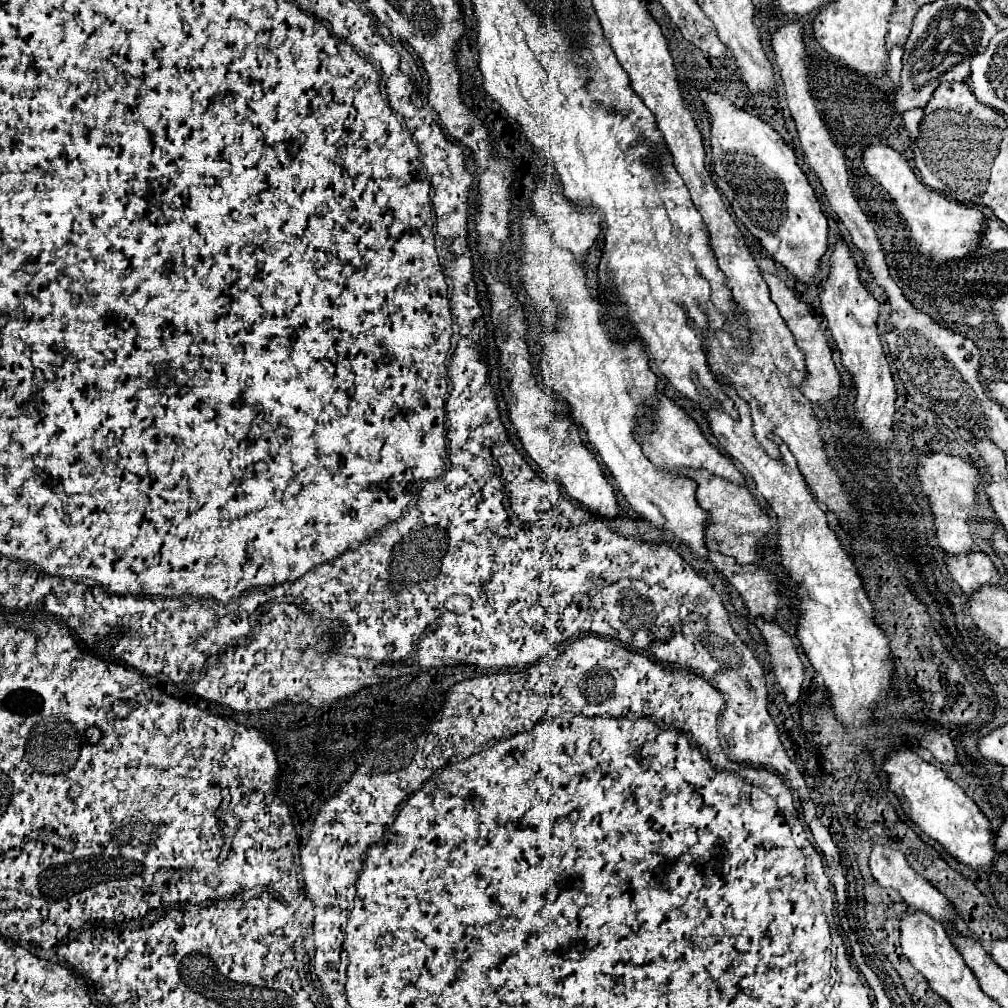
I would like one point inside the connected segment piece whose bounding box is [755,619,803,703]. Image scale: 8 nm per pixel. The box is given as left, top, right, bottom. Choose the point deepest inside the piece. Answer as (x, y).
(783, 657)

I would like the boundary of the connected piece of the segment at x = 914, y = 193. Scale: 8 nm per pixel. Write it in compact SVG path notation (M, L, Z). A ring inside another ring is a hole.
M885 145L865 147L863 149L863 165L865 165L865 171L871 177L875 177L887 189L887 193L895 199L897 209L903 215L903 219L911 231L911 239L915 241L917 249L923 255L939 259L939 263L951 261L951 257L975 259L975 251L981 249L979 241L977 241L977 237L979 237L977 234L985 220L981 207L951 201L945 195L925 187L915 177L913 169L905 161L905 157L901 157L891 147L885 147Z

